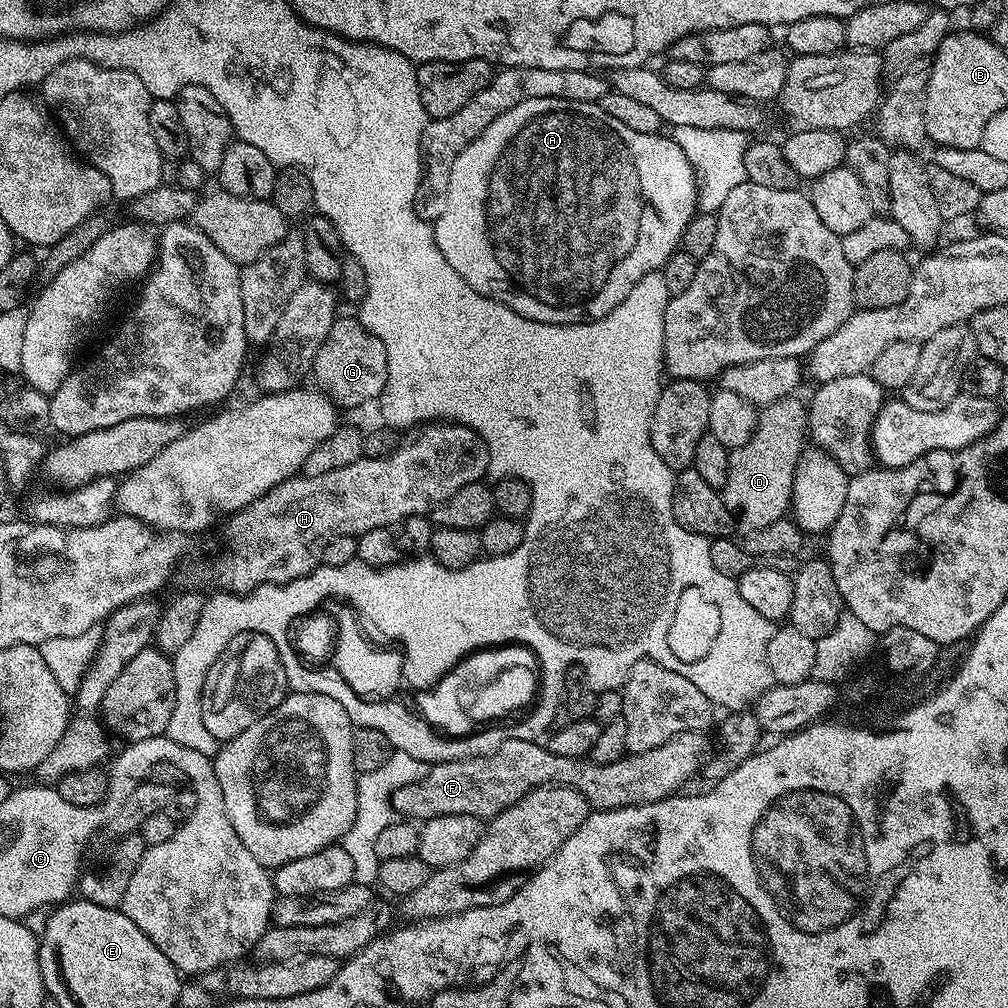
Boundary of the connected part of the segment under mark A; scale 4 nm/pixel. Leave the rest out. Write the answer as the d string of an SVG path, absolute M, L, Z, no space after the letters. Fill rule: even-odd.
M530 98L518 106L506 110L454 162L448 175L448 190L442 214L434 221L436 245L458 270L458 274L475 292L502 302L519 316L534 322L547 324L586 324L589 320L601 320L610 310L614 310L634 290L643 276L660 272L664 263L680 248L680 239L686 226L698 212L698 185L692 164L686 154L674 141L664 134L634 134L626 130L622 122L610 118L610 114L600 111L599 104L590 102L570 102L562 98Z

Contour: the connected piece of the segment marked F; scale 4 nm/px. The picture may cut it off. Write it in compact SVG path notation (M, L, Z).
M703 731L680 732L670 737L662 746L654 746L654 750L626 754L618 762L593 764L588 758L562 758L562 754L554 754L543 743L536 740L507 740L502 742L493 752L484 756L468 756L465 760L441 760L433 763L418 782L410 786L402 786L392 796L392 811L404 818L416 822L433 820L439 816L450 814L466 814L491 818L502 810L514 806L525 794L535 788L545 788L548 784L561 784L567 788L578 790L588 800L593 809L609 812L615 808L638 806L665 800L667 796L677 795L687 780L701 775L702 769L710 755L708 740Z

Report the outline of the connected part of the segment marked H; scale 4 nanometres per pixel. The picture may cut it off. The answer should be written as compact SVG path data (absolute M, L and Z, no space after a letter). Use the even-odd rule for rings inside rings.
M436 422L425 427L421 436L399 445L395 452L382 458L361 459L342 466L342 470L330 470L330 474L306 476L297 474L286 482L274 486L265 496L250 502L227 517L228 549L217 560L212 560L204 576L216 590L251 594L266 584L288 584L302 576L308 576L321 567L326 542L343 536L360 537L370 530L391 528L412 516L428 516L450 494L483 481L489 475L488 448L482 438L467 424Z

